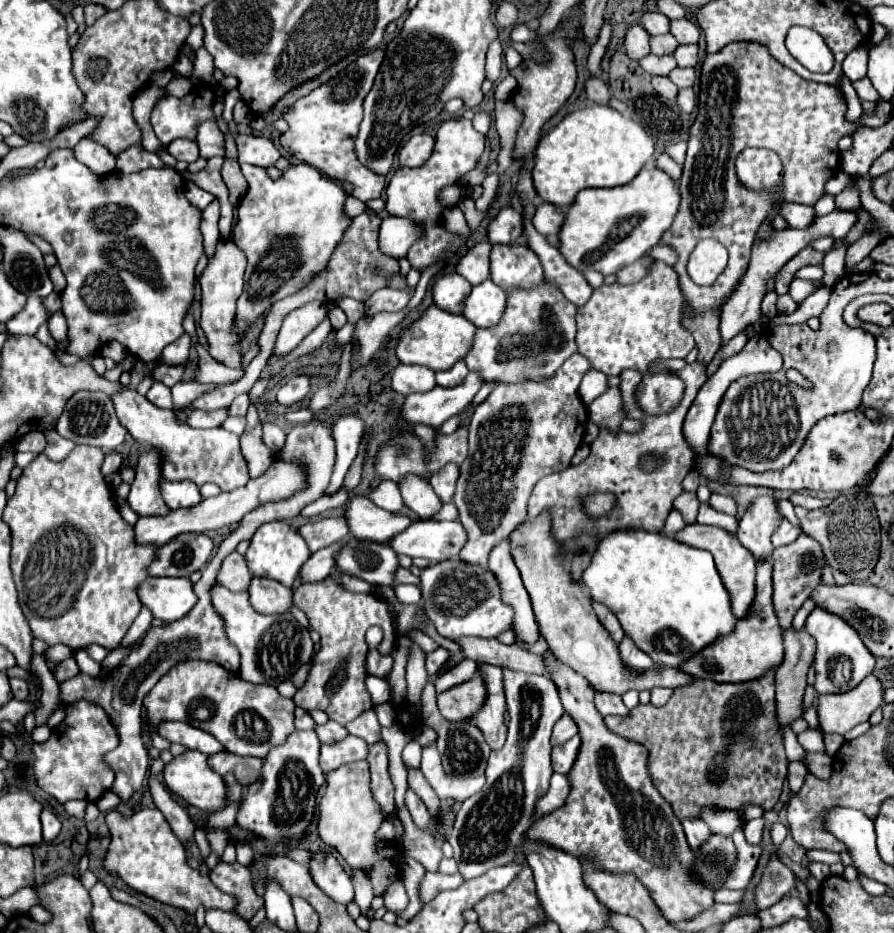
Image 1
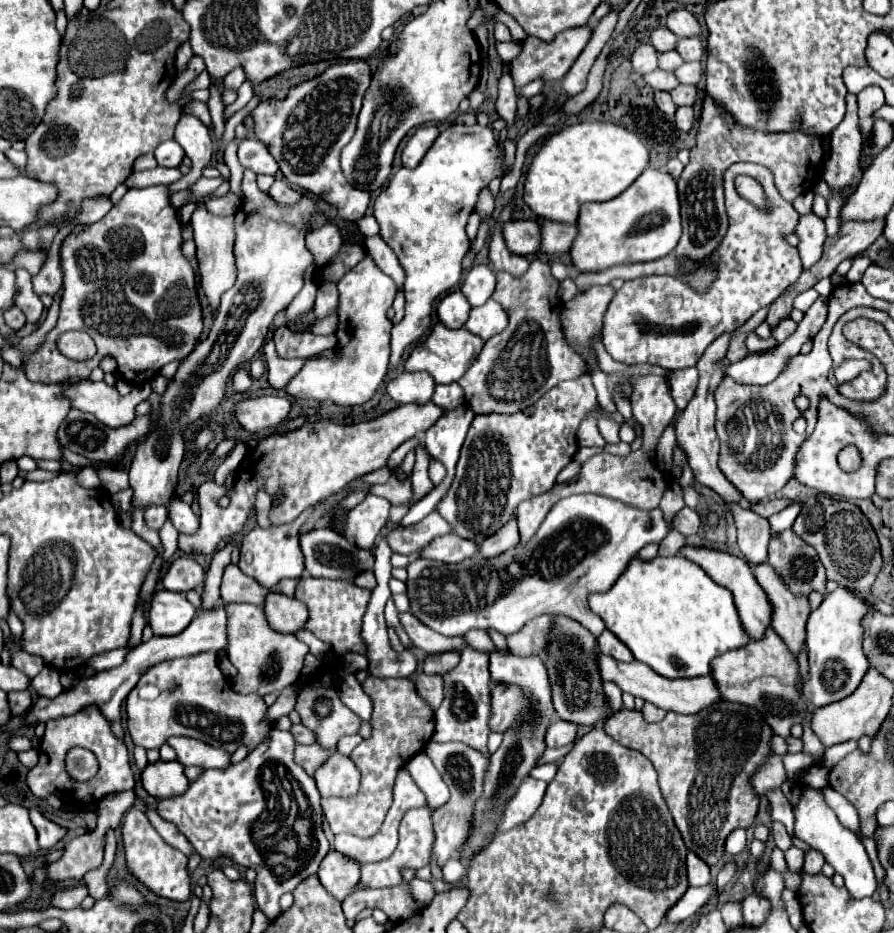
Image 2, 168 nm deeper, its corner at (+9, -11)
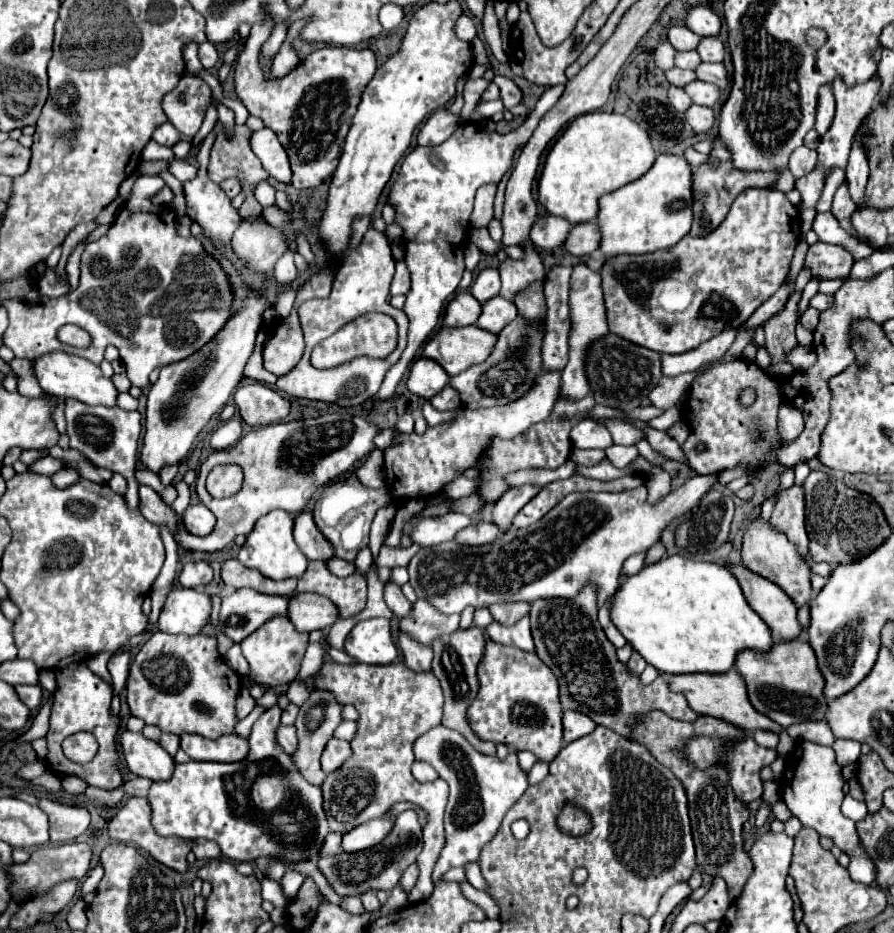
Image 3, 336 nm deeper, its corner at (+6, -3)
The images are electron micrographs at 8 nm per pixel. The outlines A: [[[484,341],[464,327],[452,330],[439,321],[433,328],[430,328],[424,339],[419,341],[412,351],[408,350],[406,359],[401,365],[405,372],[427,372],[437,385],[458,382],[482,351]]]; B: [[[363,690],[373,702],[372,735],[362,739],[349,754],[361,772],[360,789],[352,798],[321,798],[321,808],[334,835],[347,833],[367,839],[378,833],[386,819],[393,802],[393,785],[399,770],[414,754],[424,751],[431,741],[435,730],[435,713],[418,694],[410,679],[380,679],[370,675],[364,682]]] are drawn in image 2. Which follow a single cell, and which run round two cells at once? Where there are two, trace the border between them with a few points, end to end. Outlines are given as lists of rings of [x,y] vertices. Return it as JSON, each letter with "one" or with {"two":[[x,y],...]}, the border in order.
{"A":"one","B":"one"}

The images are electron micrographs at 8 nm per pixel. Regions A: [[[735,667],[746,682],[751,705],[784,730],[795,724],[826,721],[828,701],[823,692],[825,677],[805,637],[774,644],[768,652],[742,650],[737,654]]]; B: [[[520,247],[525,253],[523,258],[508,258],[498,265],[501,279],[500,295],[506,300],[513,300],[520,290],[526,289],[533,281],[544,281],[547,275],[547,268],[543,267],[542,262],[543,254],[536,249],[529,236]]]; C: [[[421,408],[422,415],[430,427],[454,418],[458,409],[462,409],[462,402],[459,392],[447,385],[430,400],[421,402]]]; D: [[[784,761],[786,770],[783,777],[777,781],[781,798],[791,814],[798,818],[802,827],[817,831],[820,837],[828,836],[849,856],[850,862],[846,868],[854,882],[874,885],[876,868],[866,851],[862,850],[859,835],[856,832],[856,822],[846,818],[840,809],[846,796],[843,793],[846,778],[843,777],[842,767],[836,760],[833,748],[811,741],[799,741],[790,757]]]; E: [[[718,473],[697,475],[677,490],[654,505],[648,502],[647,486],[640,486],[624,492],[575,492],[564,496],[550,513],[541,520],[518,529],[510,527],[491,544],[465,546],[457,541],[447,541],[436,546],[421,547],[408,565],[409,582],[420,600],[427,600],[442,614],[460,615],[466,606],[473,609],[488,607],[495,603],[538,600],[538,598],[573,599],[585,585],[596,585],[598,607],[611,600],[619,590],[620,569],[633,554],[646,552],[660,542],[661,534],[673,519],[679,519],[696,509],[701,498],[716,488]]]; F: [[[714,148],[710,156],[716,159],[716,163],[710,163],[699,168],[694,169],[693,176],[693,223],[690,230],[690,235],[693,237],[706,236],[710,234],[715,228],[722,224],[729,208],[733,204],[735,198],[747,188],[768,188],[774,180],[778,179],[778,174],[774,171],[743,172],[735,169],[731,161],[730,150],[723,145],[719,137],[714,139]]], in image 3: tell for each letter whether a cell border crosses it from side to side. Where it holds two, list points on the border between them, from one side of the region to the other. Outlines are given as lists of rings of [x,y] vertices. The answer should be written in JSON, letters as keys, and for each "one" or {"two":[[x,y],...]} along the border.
{"A":"one","B":"one","C":{"two":[[429,401],[439,411],[456,411]]},"D":"one","E":"one","F":"one"}

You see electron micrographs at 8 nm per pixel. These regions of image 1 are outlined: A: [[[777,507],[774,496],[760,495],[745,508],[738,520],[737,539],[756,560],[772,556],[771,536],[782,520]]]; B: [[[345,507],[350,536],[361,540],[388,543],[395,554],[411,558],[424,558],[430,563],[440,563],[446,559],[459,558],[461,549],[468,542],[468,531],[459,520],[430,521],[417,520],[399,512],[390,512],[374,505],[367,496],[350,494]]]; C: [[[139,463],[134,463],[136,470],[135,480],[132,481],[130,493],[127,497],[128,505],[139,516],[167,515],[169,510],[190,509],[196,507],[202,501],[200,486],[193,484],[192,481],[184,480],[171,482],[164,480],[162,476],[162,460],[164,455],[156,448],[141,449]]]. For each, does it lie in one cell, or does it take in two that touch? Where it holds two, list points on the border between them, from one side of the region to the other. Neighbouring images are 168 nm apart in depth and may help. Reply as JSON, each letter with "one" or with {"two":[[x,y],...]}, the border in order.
{"A":"one","B":{"two":[[417,520],[397,534],[389,543]]},"C":{"two":[[163,479],[160,482],[161,496],[169,509]]}}

